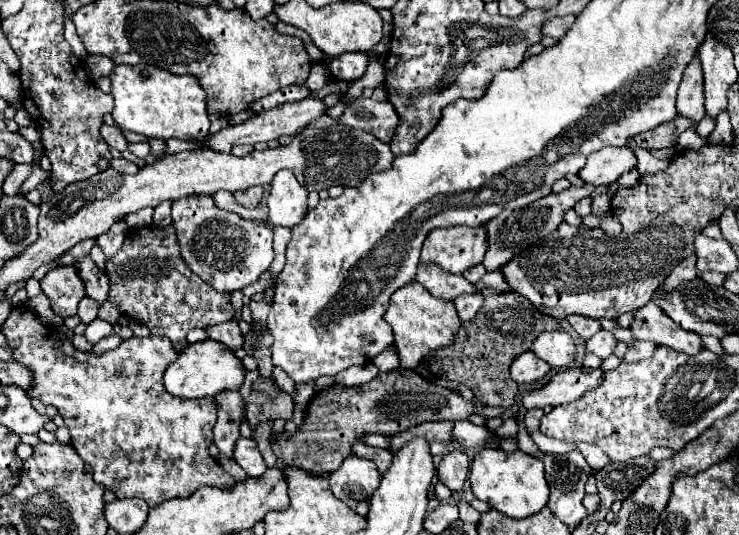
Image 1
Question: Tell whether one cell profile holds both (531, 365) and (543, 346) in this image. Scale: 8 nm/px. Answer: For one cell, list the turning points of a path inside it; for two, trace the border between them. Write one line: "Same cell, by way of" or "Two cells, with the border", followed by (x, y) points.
Two cells, with the border (531, 351), (534, 352), (541, 360), (547, 362), (547, 364), (549, 364), (549, 366), (551, 366), (552, 369)

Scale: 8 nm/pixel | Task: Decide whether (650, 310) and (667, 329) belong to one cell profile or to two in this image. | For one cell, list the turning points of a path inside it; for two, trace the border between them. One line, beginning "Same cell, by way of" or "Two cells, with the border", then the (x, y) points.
Same cell, by way of (654, 324)

